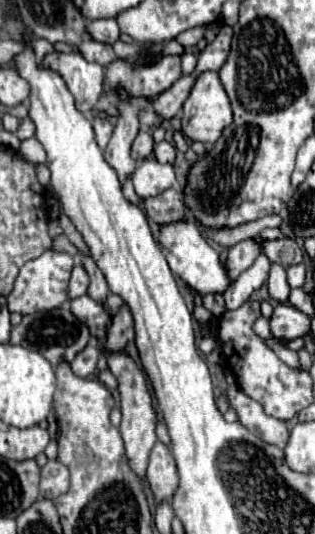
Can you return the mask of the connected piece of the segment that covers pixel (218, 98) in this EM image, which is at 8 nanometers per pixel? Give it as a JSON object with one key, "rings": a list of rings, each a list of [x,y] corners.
{"rings":[[[215,71],[203,73],[201,77],[197,77],[197,81],[189,93],[189,99],[183,105],[183,119],[181,119],[183,135],[187,139],[191,139],[193,143],[201,141],[201,143],[213,145],[221,137],[223,129],[231,123],[233,123],[233,111],[231,111],[229,97],[227,97],[221,81],[219,81],[219,75]]]}

